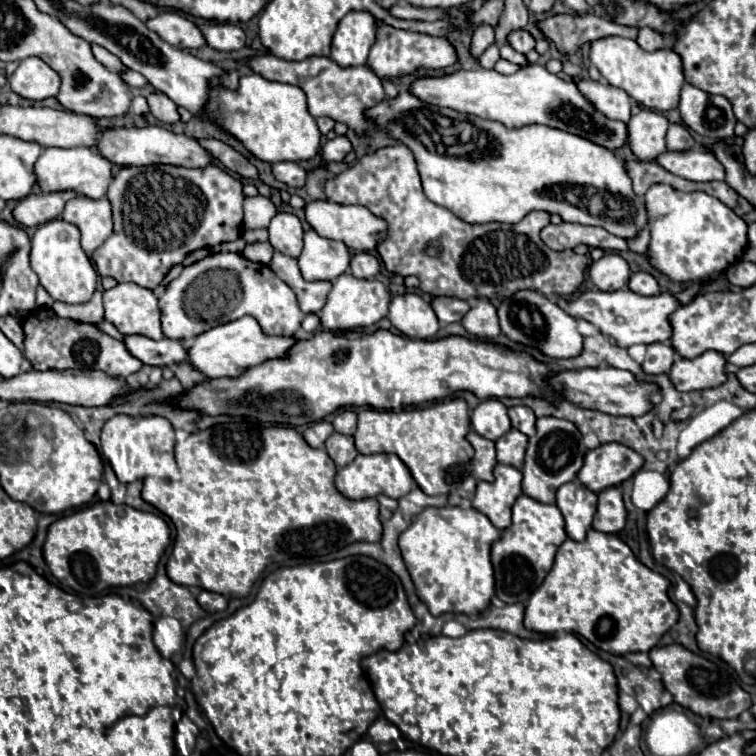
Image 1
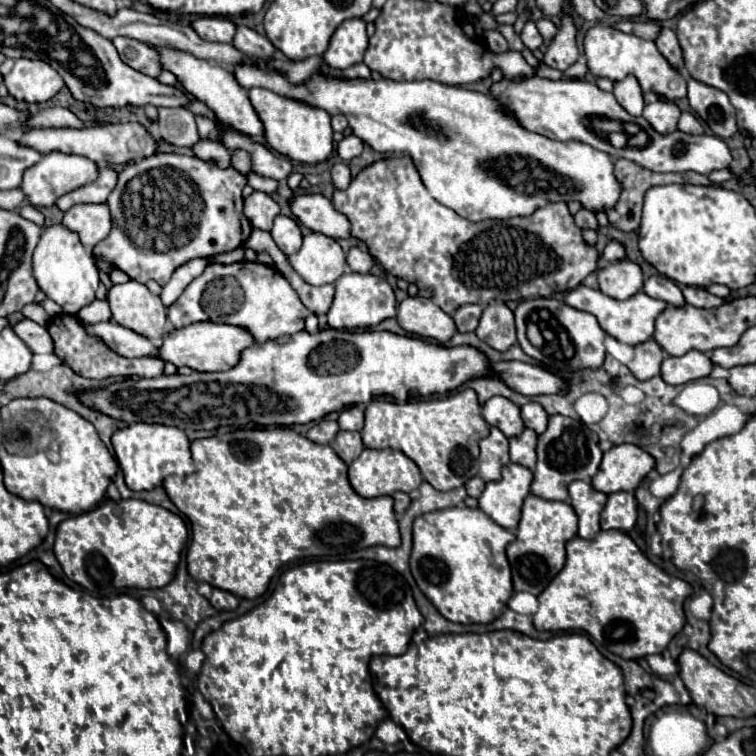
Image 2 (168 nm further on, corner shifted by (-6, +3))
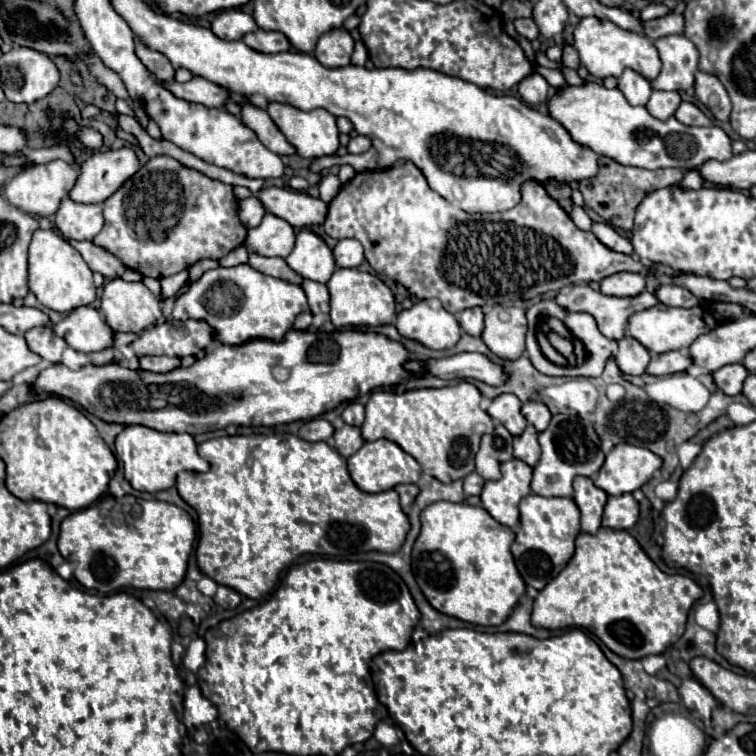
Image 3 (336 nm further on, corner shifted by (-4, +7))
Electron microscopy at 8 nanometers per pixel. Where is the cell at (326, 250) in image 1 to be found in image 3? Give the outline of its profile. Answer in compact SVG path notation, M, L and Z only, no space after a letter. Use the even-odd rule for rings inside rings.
M302 229L296 235L294 251L286 257L286 263L304 279L318 283L328 283L330 275L336 271L336 263L330 247L316 233Z

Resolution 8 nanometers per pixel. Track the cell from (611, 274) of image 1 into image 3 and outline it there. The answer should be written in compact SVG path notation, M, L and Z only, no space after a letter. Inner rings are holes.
M628 271L610 275L600 281L600 291L612 297L636 297L638 293L644 291L644 287L646 287L644 275L628 273Z

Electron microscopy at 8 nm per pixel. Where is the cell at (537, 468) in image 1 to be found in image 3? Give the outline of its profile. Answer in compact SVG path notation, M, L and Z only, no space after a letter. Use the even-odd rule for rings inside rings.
M554 415L548 429L538 437L542 447L542 457L534 467L532 491L542 497L572 497L572 481L578 475L592 477L600 471L604 463L604 451L600 449L600 439L590 421L578 415Z

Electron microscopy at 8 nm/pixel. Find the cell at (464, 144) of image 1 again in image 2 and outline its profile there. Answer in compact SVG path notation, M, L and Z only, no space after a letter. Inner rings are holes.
M240 65L234 69L236 81L244 87L266 87L278 95L286 95L298 101L316 105L330 115L342 113L354 135L366 141L372 149L380 153L408 151L426 189L430 195L454 209L460 217L468 221L484 219L512 219L528 217L536 209L552 203L578 201L588 211L608 211L612 209L622 193L622 183L614 177L614 161L608 153L602 153L582 141L554 141L538 133L522 129L512 117L498 111L498 105L482 93L468 91L462 87L442 85L436 81L390 81L390 79L328 79L324 75L312 77L306 85L290 85L280 73L266 73L254 65Z

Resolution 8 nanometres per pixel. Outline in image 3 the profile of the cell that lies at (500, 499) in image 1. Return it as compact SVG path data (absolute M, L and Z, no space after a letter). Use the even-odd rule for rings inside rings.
M510 459L500 467L502 477L498 481L486 481L484 491L480 495L482 507L502 525L512 531L520 525L518 503L522 497L530 495L532 467L522 463L520 459Z

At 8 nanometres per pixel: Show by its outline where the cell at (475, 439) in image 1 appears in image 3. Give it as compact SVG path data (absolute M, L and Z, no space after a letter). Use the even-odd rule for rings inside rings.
M496 423L492 435L482 435L480 451L476 453L476 473L484 479L498 479L500 465L512 457L512 435L504 425Z

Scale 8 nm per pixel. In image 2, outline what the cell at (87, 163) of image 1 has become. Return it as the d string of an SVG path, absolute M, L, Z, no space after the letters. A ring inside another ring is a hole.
M52 151L42 155L42 159L32 165L30 169L26 169L24 179L22 179L22 191L28 195L32 205L38 207L50 207L56 203L56 199L68 191L74 191L82 185L94 183L98 179L98 165L84 157L84 155L66 155L60 151Z

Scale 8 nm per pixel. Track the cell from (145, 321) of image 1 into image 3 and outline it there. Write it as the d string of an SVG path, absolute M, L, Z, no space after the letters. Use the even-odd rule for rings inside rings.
M112 279L104 285L100 313L112 331L142 333L162 317L162 303L144 283Z

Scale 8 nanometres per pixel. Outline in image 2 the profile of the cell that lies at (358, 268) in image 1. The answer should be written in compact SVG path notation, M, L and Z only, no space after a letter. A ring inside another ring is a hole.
M352 247L346 255L346 261L348 261L348 267L356 273L370 273L370 269L374 265L372 255L366 249L360 249L360 247Z

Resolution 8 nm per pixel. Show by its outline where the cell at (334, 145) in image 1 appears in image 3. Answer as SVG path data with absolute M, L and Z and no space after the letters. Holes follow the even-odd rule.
M356 135L348 143L348 153L366 153L372 147L372 141L364 135Z

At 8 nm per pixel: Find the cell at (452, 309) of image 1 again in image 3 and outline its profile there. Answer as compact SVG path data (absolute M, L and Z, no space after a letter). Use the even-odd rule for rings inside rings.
M472 307L472 309L466 309L462 313L456 315L458 317L458 323L460 327L472 335L472 337L480 337L482 335L482 329L484 329L484 313L480 307Z

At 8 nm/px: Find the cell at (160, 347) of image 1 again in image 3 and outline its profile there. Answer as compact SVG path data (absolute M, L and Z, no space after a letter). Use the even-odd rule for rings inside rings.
M86 305L86 307L76 307L66 319L50 327L58 337L62 337L74 351L82 353L92 353L92 351L102 351L112 345L112 331L106 327L106 321L102 315Z

